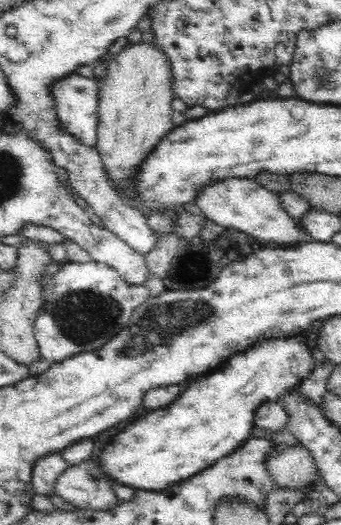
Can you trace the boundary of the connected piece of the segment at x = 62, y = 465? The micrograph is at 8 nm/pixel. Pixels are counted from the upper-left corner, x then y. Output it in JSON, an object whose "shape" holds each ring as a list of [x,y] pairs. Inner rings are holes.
{"shape":[[[60,452],[38,457],[31,467],[31,482],[35,493],[55,495],[53,493],[54,480],[68,465],[69,463],[64,460]]]}

